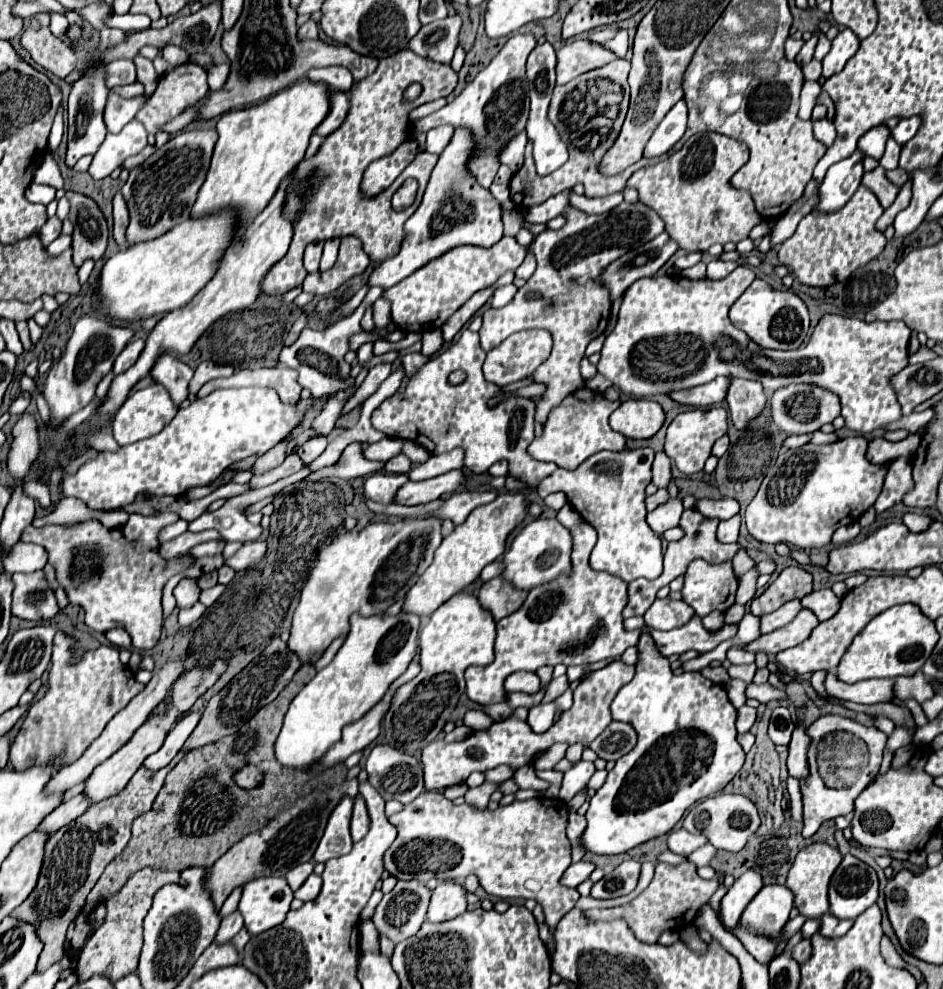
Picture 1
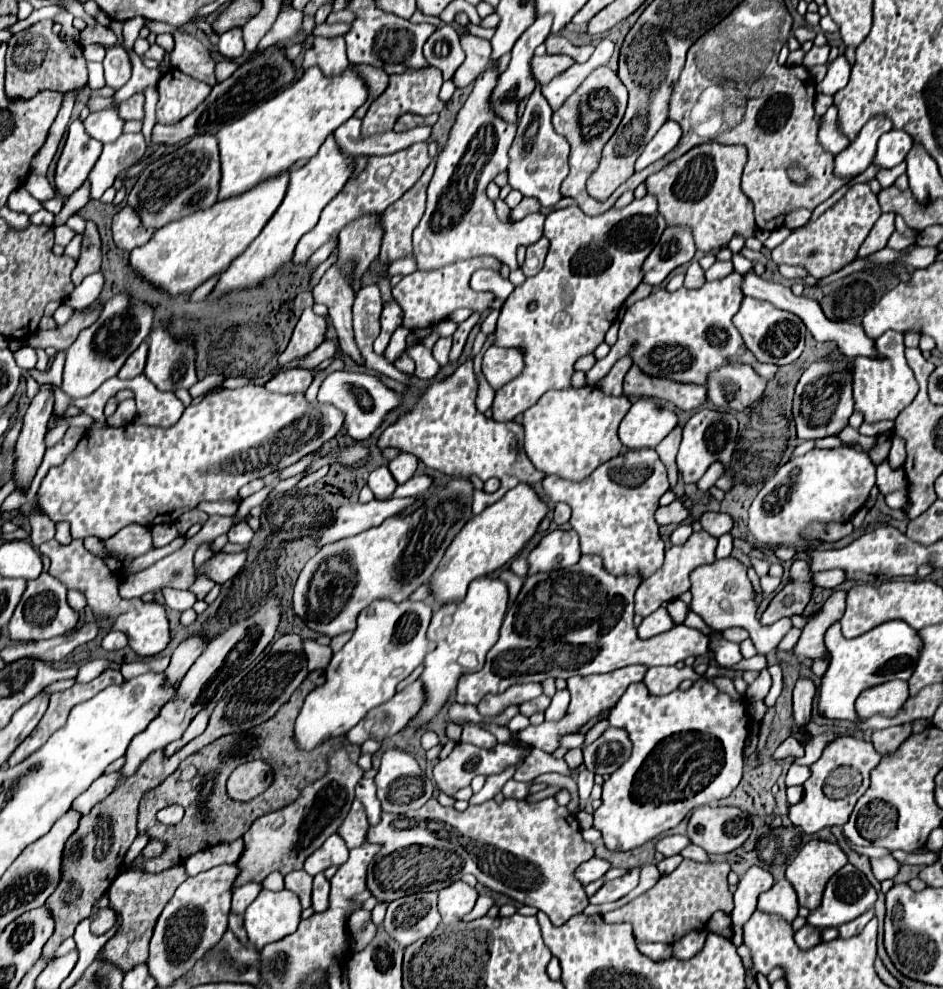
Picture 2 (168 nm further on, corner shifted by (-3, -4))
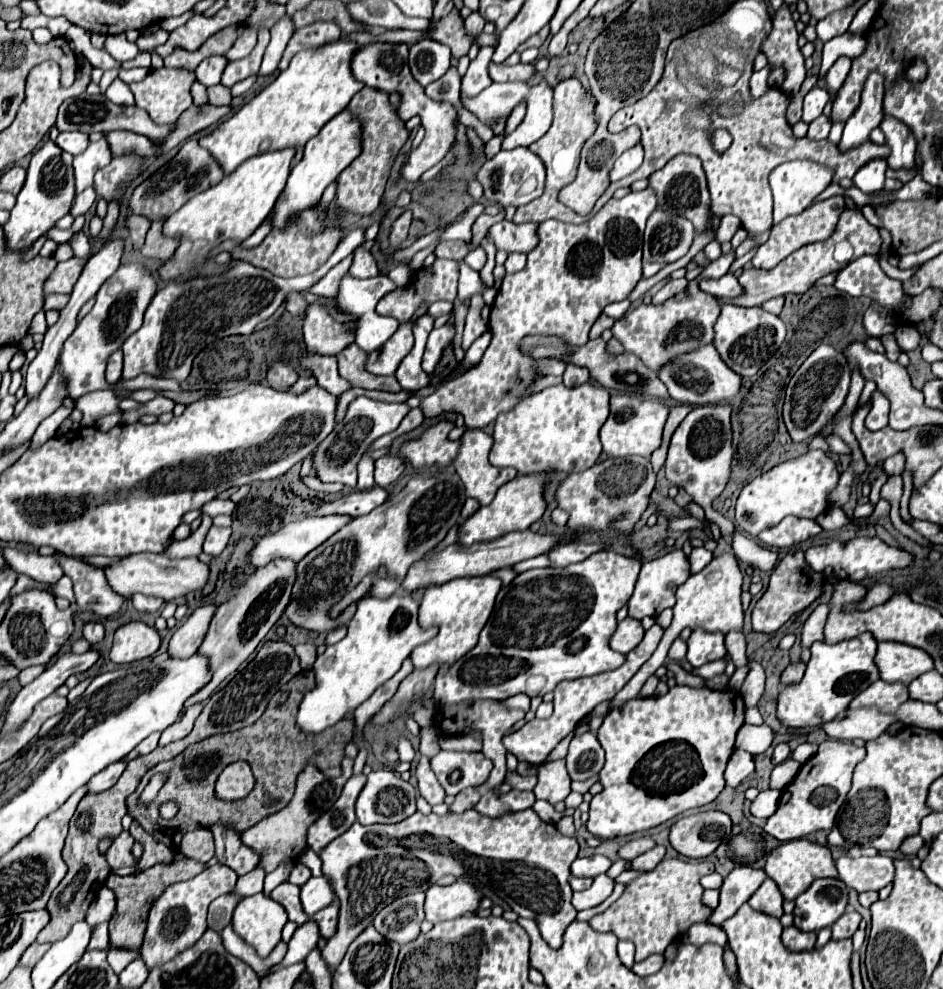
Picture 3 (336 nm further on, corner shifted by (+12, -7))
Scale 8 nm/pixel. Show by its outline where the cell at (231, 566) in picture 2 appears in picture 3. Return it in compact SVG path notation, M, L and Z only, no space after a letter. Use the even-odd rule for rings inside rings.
M144 552L144 554L132 554L116 564L112 564L110 568L104 570L108 584L122 596L130 598L132 594L140 592L146 596L158 596L164 600L176 600L180 596L186 596L190 592L202 590L208 582L210 576L210 566L200 562L198 558L182 558L182 560L170 560L162 554L152 554L152 552Z

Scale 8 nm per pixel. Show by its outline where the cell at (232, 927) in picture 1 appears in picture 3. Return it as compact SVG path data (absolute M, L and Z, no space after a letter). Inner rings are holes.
M254 868L252 872L244 874L238 878L236 886L234 886L234 894L238 896L250 896L250 894L258 894L262 892L262 884L264 884L264 870L262 868Z

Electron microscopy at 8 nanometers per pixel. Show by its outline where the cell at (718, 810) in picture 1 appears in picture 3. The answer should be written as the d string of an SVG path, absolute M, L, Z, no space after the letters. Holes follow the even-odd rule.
M708 810L680 818L670 830L670 844L688 858L706 858L730 836L730 816L718 810Z

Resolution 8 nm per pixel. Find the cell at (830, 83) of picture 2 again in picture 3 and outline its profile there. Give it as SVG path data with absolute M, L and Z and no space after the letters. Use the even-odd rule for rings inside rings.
M812 88L806 94L806 98L804 98L804 114L802 114L802 120L804 122L812 122L816 116L820 116L826 102L828 102L828 92L824 88Z

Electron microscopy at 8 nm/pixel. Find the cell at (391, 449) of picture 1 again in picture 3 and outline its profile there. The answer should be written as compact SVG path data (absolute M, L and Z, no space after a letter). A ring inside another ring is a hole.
M212 526L208 536L206 536L206 552L212 554L212 556L218 556L226 548L226 544L230 540L230 534L232 534L230 528L216 528L216 526Z

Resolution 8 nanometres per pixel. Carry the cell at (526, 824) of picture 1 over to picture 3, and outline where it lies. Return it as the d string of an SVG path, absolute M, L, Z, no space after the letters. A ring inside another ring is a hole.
M474 808L454 814L448 812L444 816L438 814L422 814L414 812L404 822L396 824L376 824L376 826L360 826L358 822L350 826L340 838L330 842L322 852L322 870L324 876L332 882L332 888L336 896L340 898L340 920L338 920L338 932L328 940L328 944L322 948L322 958L330 972L336 970L340 960L344 958L350 942L368 926L372 924L374 916L394 902L396 898L412 892L412 890L424 890L428 884L436 884L442 876L456 876L456 878L468 878L474 884L490 888L494 894L498 894L504 902L510 904L510 908L522 916L522 918L534 918L542 938L552 946L560 948L562 934L566 926L576 918L576 910L572 906L572 888L570 888L570 864L578 856L578 842L576 838L564 836L556 830L552 822L544 822L534 808L520 810L516 814L504 814L504 818L484 818L484 814L476 814ZM404 838L410 838L410 846L404 844Z

